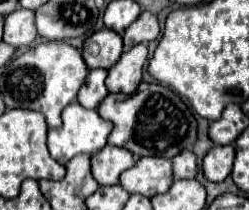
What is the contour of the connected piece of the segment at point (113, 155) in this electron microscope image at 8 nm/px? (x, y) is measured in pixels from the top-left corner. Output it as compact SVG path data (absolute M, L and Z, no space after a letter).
M105 145L91 157L91 173L99 185L117 185L119 175L135 163L137 159L127 149Z

